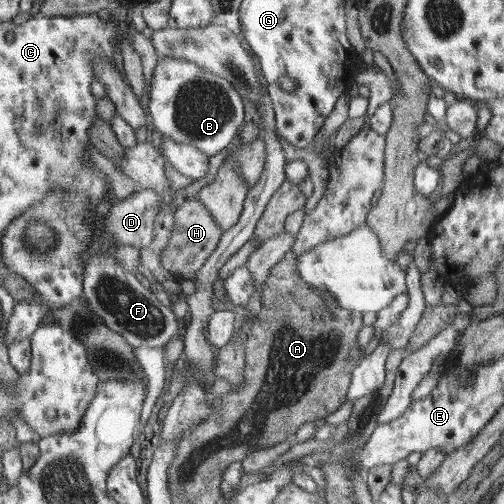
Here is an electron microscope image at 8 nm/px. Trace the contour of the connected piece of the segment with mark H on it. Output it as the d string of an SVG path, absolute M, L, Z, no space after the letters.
M198 199L182 200L175 214L175 236L173 246L160 255L162 266L168 271L180 274L184 279L196 279L197 272L207 263L224 236L224 230L213 217L212 212Z

